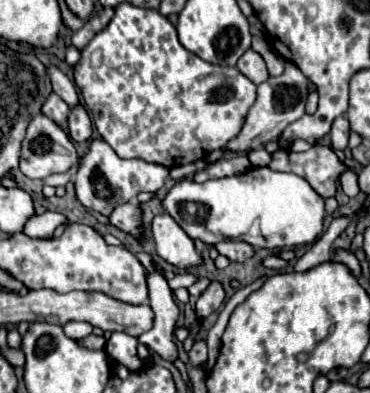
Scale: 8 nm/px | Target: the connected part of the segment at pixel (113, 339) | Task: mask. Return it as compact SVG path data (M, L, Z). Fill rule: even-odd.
M112 332L112 336L106 342L106 354L112 356L118 364L126 366L130 372L136 372L144 366L144 362L136 354L138 340L124 332Z

